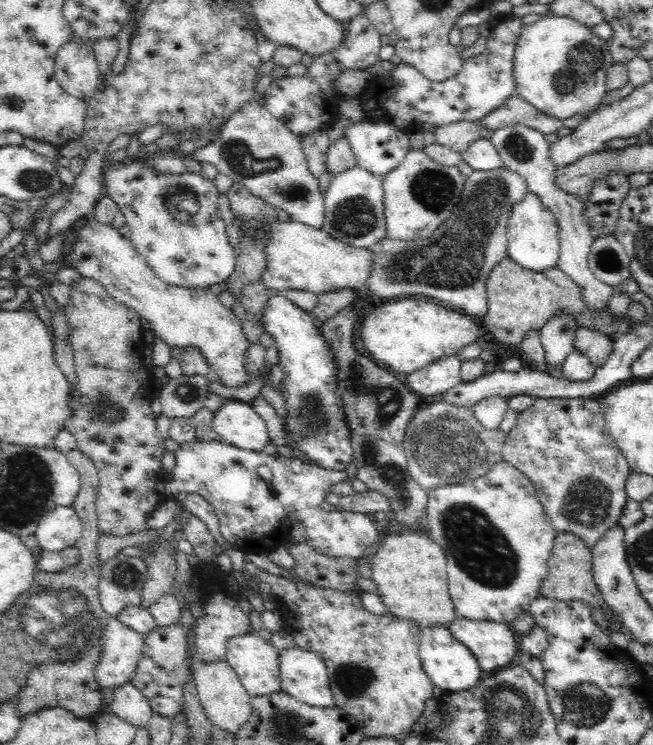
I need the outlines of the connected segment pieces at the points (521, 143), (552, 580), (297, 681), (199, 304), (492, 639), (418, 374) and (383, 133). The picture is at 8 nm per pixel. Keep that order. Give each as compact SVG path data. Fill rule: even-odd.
M522 122L510 126L497 128L491 136L491 143L502 159L503 167L508 168L521 176L526 183L527 190L533 192L552 211L560 224L560 248L558 268L562 269L576 285L582 287L582 295L586 307L599 309L605 307L614 288L602 284L588 268L587 256L596 236L590 230L586 219L582 218L582 201L572 193L563 191L556 183L556 172L559 167L552 161L550 143L544 139L545 134Z
M557 532L548 559L548 573L539 588L539 596L561 601L583 600L594 607L602 607L602 596L598 592L592 573L592 555L589 548L573 533Z
M296 645L277 650L277 655L282 691L310 707L335 707L321 657Z
M96 219L92 220L86 228L82 228L82 232L74 244L74 250L70 254L70 260L72 260L72 266L82 274L82 277L96 279L116 302L134 309L139 316L149 320L157 338L164 341L168 348L198 349L198 352L201 352L208 362L211 374L226 388L248 386L254 380L254 373L250 373L244 363L246 352L251 344L246 339L240 319L233 309L226 309L220 301L220 297L207 288L182 288L162 282L148 261L136 252L128 239L123 238L110 225L100 224Z
M457 615L448 629L473 653L482 672L499 670L516 661L520 641L507 623L475 621Z
M456 355L442 357L427 364L424 368L405 376L405 383L416 397L436 396L450 392L461 379L461 362Z
M364 116L355 123L350 123L343 131L343 136L349 142L357 165L375 175L385 175L389 170L400 164L410 149L410 138L402 129L388 123L375 123Z

